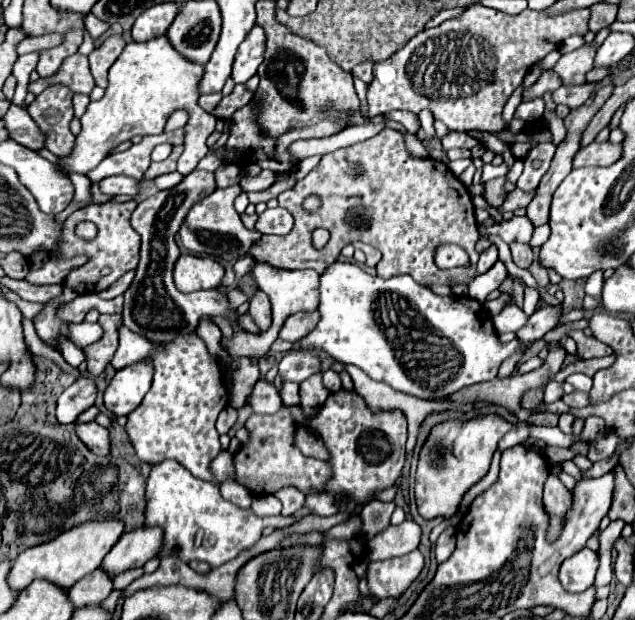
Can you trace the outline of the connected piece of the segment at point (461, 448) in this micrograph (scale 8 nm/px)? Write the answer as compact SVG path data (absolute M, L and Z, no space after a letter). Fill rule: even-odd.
M476 416L474 420L466 422L448 420L444 424L438 424L420 452L420 462L416 472L418 514L424 520L434 520L438 516L452 518L462 502L462 496L486 476L492 462L492 454L498 448L500 438L514 426L526 426L530 437L542 440L547 446L570 448L574 442L585 441L581 436L564 434L558 427L529 425L525 421L510 424L500 416Z

